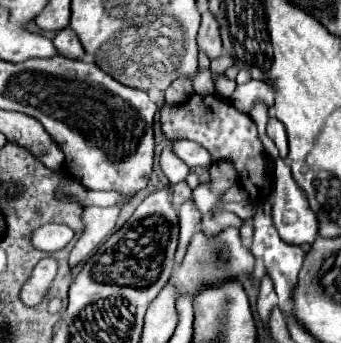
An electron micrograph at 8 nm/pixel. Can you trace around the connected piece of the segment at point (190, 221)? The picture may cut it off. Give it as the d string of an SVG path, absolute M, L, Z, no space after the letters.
M187 201L181 205L181 213L179 213L179 245L177 245L177 253L175 253L175 267L181 265L183 257L185 257L185 249L193 237L193 233L197 231L199 225L199 213L197 209L193 209L193 203Z

